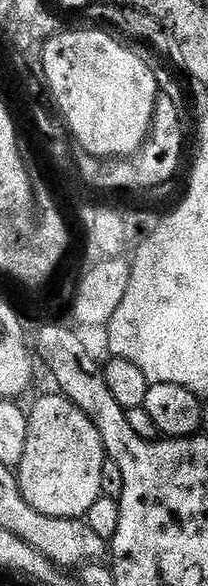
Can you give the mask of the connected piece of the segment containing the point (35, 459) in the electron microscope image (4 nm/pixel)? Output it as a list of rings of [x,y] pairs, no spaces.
[[[53,394],[53,396],[40,396],[32,404],[32,412],[27,413],[27,436],[24,439],[24,448],[21,451],[18,463],[18,479],[20,481],[20,492],[24,496],[30,506],[34,506],[34,510],[38,510],[38,514],[46,514],[47,516],[54,516],[56,518],[70,518],[75,520],[83,517],[88,511],[88,505],[92,503],[93,493],[88,493],[91,488],[94,488],[94,482],[100,479],[100,468],[103,467],[106,453],[104,451],[104,443],[98,434],[98,430],[94,426],[94,422],[90,418],[86,418],[86,414],[82,410],[78,410],[78,406],[74,406],[64,396]]]

